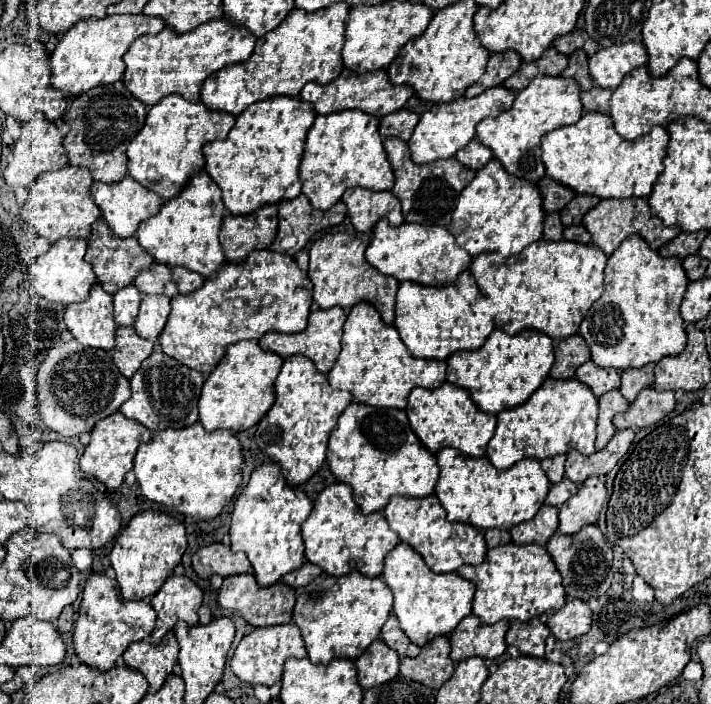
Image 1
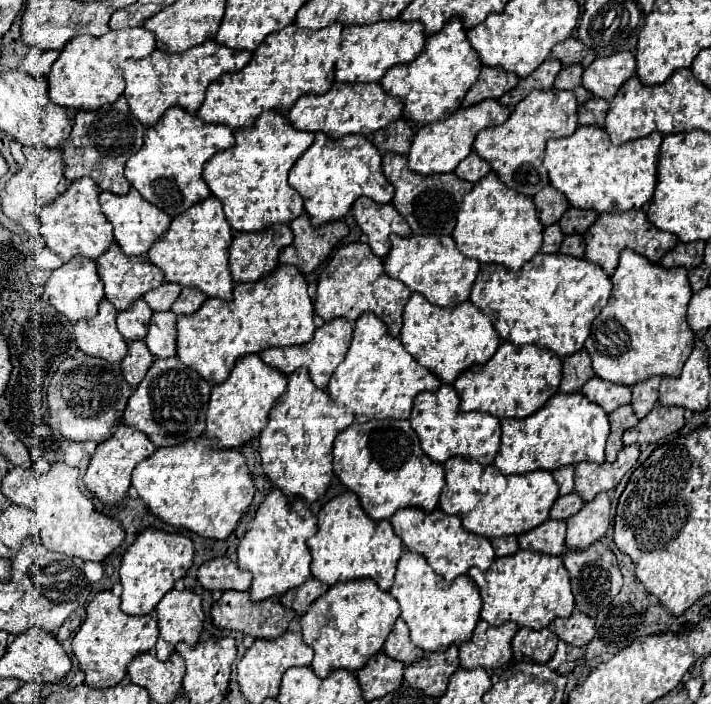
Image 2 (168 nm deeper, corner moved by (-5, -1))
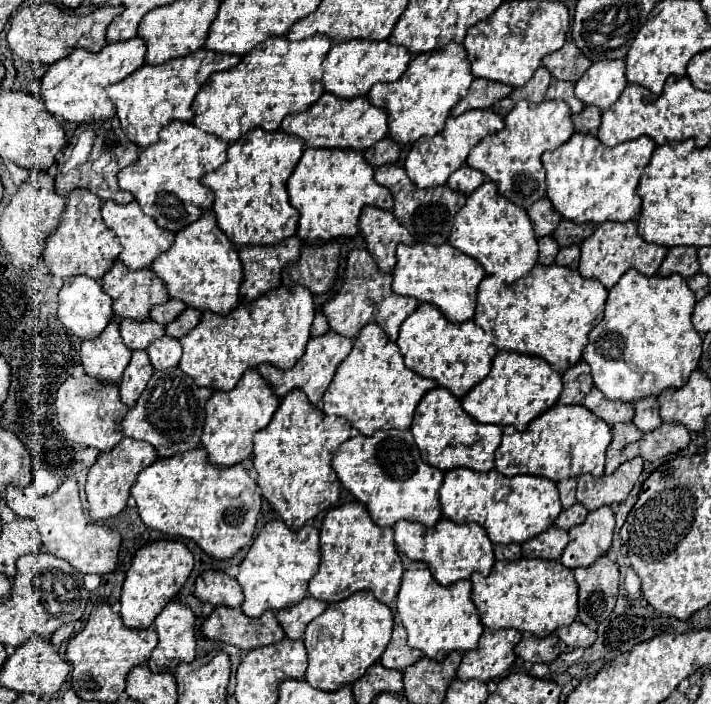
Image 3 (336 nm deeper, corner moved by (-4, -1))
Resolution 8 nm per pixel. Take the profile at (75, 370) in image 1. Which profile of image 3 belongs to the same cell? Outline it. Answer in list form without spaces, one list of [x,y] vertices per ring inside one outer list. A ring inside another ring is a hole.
[[[86,374],[80,378],[72,376],[58,390],[56,412],[66,438],[72,442],[98,448],[100,452],[110,452],[124,438],[122,428],[114,420],[114,414],[118,414],[118,418],[124,418],[128,406],[122,404],[118,388],[114,384],[102,384]]]

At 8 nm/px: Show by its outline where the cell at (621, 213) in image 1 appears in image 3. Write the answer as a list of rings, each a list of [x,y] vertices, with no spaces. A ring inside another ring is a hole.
[[[604,222],[604,224],[598,224],[594,234],[588,236],[582,242],[580,248],[582,248],[582,258],[580,258],[580,266],[578,266],[580,276],[594,278],[594,280],[602,282],[606,286],[606,290],[614,288],[616,282],[620,280],[620,276],[630,268],[638,270],[640,274],[644,274],[648,278],[658,274],[658,268],[660,268],[660,264],[662,264],[662,260],[668,252],[666,248],[660,248],[658,244],[646,244],[638,236],[634,222]]]

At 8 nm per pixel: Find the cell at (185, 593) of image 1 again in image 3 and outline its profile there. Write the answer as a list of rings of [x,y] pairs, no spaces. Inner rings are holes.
[[[170,602],[156,616],[154,630],[158,634],[158,646],[148,662],[152,672],[174,672],[174,668],[184,662],[190,664],[196,656],[194,640],[196,616],[186,604]]]

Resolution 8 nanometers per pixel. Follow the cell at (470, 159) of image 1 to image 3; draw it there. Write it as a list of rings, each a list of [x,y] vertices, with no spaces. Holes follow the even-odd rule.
[[[462,166],[462,168],[458,168],[458,170],[450,176],[450,180],[446,182],[446,186],[468,196],[468,194],[472,194],[482,182],[484,182],[484,174],[482,174],[482,172],[470,168],[470,166]]]

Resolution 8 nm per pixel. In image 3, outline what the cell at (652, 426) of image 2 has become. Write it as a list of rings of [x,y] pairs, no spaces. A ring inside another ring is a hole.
[[[662,424],[662,428],[644,434],[642,440],[624,448],[626,460],[642,456],[648,462],[656,462],[668,454],[680,452],[688,446],[690,434],[682,424]]]

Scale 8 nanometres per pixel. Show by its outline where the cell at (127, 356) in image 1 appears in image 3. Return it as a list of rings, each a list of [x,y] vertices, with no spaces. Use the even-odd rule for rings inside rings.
[[[132,352],[132,360],[128,364],[128,368],[124,370],[124,378],[120,382],[120,398],[122,402],[132,408],[138,400],[138,396],[142,394],[142,390],[146,388],[150,376],[152,376],[154,368],[150,364],[150,358],[146,356],[146,352]]]

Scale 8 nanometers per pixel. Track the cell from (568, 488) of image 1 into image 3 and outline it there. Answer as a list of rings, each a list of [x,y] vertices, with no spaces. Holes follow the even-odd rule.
[[[574,504],[572,508],[562,510],[562,514],[556,518],[556,526],[562,530],[568,530],[572,526],[582,524],[586,520],[586,516],[588,516],[588,510],[582,504]]]

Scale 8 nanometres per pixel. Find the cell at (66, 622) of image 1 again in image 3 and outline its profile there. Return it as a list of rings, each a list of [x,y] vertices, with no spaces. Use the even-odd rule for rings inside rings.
[[[68,622],[68,624],[62,624],[62,626],[52,634],[50,640],[52,640],[56,646],[60,646],[62,642],[70,640],[80,628],[82,628],[82,622]]]

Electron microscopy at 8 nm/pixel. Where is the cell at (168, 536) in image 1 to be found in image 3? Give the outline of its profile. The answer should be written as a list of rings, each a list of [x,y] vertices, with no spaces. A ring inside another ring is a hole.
[[[158,540],[140,548],[132,560],[120,596],[120,616],[126,628],[150,628],[162,608],[180,592],[194,568],[192,552],[180,540]]]

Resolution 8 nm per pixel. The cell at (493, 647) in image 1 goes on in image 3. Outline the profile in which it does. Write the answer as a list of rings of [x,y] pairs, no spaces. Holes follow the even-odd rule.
[[[486,628],[482,632],[480,646],[462,656],[458,678],[460,680],[476,678],[480,682],[490,682],[502,676],[516,660],[514,640],[518,644],[520,638],[522,634],[514,628],[510,630],[488,630]]]

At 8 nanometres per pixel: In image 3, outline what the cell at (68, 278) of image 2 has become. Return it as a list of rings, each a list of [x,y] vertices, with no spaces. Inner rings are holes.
[[[74,276],[70,278],[60,294],[58,294],[58,320],[72,332],[76,334],[78,338],[82,340],[94,340],[108,324],[110,320],[114,318],[114,312],[112,312],[112,300],[110,296],[102,290],[102,286],[88,278],[88,276]]]

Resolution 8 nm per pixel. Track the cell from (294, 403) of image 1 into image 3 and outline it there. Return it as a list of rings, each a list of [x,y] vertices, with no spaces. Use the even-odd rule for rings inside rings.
[[[292,390],[282,398],[272,422],[254,434],[254,470],[258,472],[258,486],[270,508],[288,524],[288,528],[302,528],[318,512],[330,508],[340,498],[340,480],[332,468],[332,456],[338,446],[352,436],[352,426],[346,418],[328,420],[314,408],[306,394]]]

